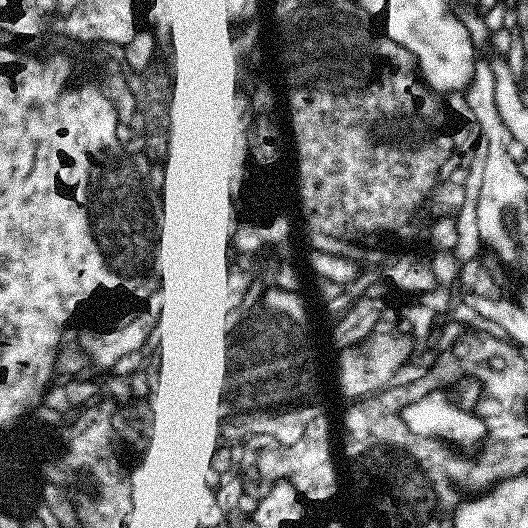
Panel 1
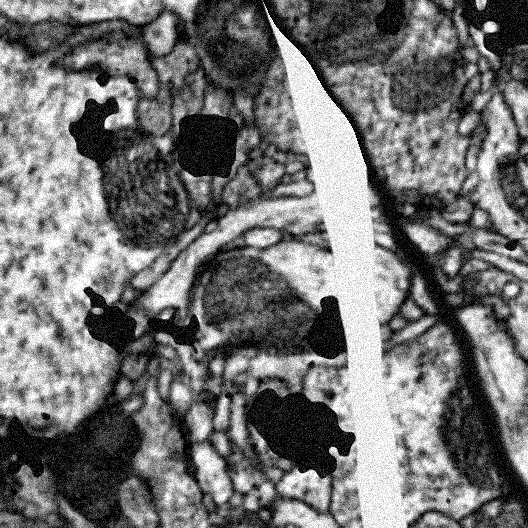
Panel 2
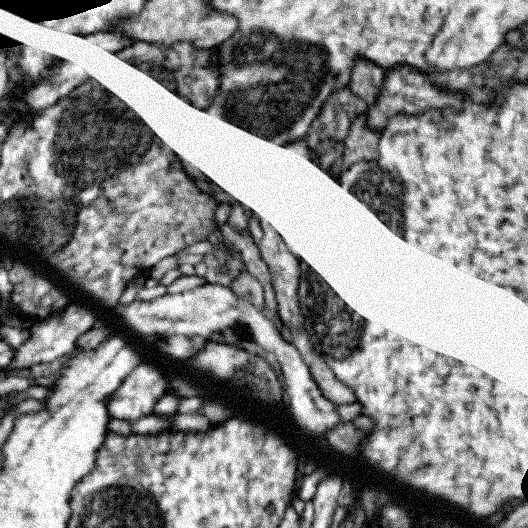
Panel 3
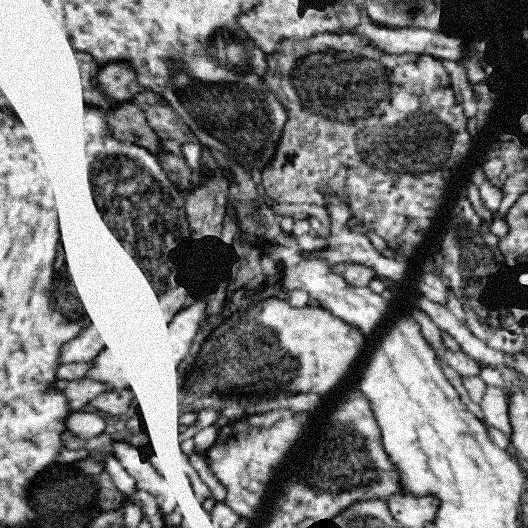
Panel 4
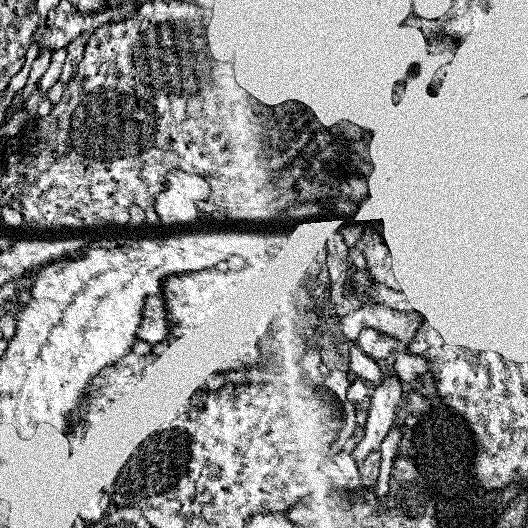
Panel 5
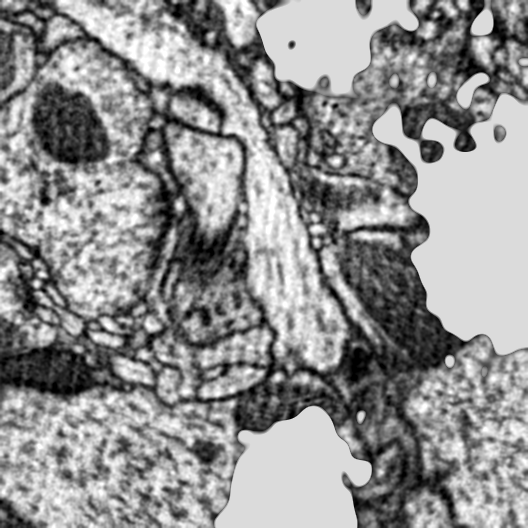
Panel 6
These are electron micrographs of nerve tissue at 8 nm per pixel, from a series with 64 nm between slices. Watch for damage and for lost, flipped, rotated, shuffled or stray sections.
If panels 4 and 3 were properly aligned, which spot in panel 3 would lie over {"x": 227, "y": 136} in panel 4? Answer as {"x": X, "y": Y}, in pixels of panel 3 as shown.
{"x": 269, "y": 134}

